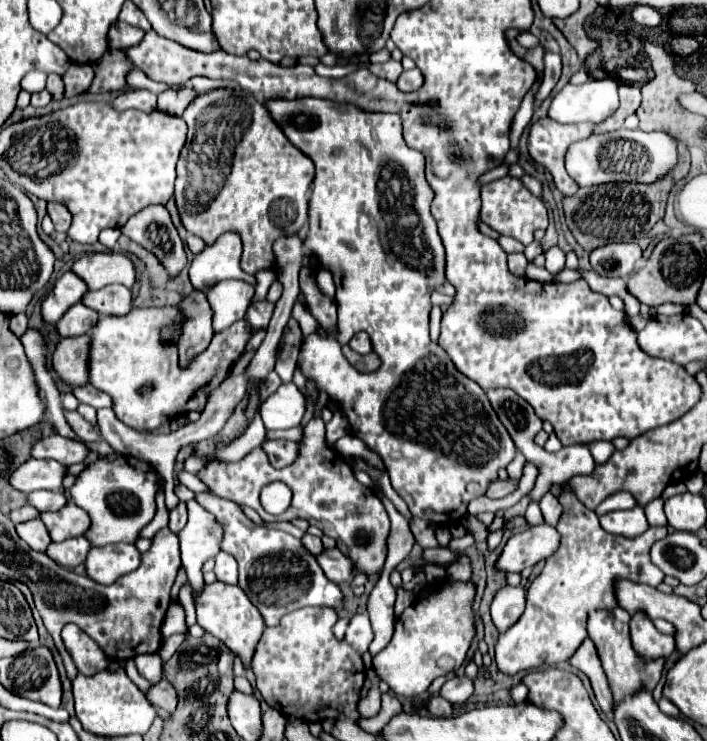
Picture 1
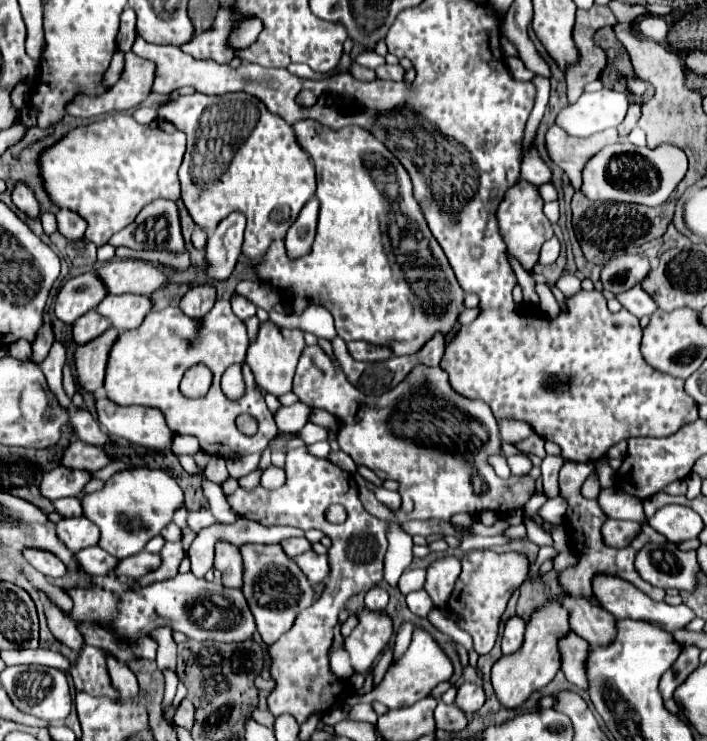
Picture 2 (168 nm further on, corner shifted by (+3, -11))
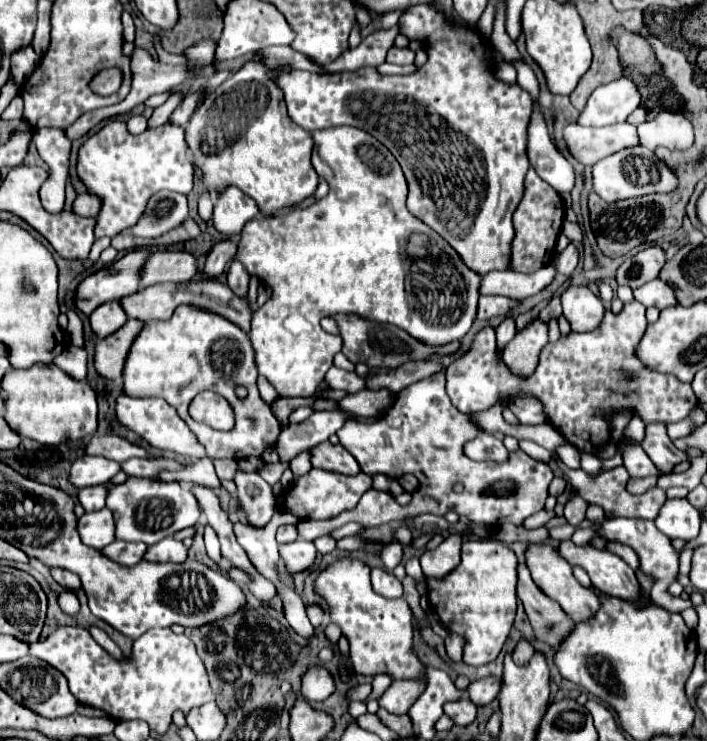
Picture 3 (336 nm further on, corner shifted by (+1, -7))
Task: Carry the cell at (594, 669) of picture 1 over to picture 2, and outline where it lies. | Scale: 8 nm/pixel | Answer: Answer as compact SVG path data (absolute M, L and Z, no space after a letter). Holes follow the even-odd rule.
M569 633L565 639L561 639L559 649L561 649L561 669L567 681L587 691L589 681L587 681L587 671L585 671L585 659L589 655L589 643L577 637L575 633Z

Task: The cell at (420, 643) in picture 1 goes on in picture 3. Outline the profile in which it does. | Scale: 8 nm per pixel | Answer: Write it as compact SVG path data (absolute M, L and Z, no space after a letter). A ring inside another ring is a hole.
M393 681L389 689L383 693L383 697L379 699L379 707L395 715L405 715L423 689L425 687L421 681L417 683L415 681Z

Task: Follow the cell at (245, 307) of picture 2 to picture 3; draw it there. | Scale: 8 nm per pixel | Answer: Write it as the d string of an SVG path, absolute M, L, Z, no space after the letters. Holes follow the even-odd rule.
M233 259L229 269L227 269L227 283L229 287L237 293L237 295L247 295L247 285L249 285L249 273L247 269L237 261Z

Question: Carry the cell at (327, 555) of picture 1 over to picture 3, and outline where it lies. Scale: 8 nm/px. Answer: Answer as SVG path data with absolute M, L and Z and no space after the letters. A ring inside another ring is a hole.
M299 537L299 539L295 539L295 543L279 545L279 555L281 555L285 567L291 573L297 573L297 571L305 571L305 569L313 567L317 549L311 541L305 541L303 537Z

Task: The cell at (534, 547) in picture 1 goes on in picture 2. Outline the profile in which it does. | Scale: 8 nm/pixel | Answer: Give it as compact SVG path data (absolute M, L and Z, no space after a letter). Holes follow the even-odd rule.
M481 549L481 551L471 551L461 563L463 563L463 571L455 583L455 589L451 593L447 607L465 617L463 629L473 637L475 651L479 655L485 655L495 645L497 625L499 625L501 613L505 611L507 599L527 579L529 559L527 555L517 553L517 551L493 553L493 551Z

